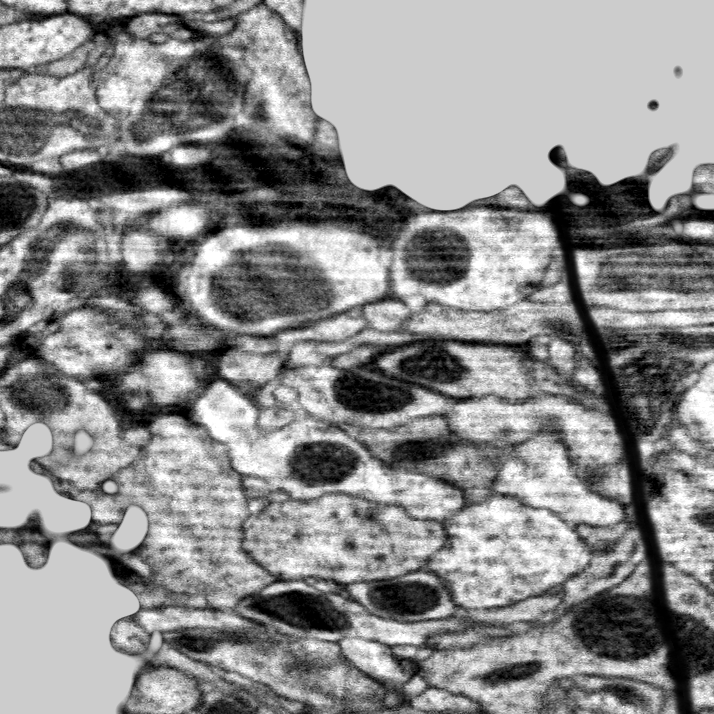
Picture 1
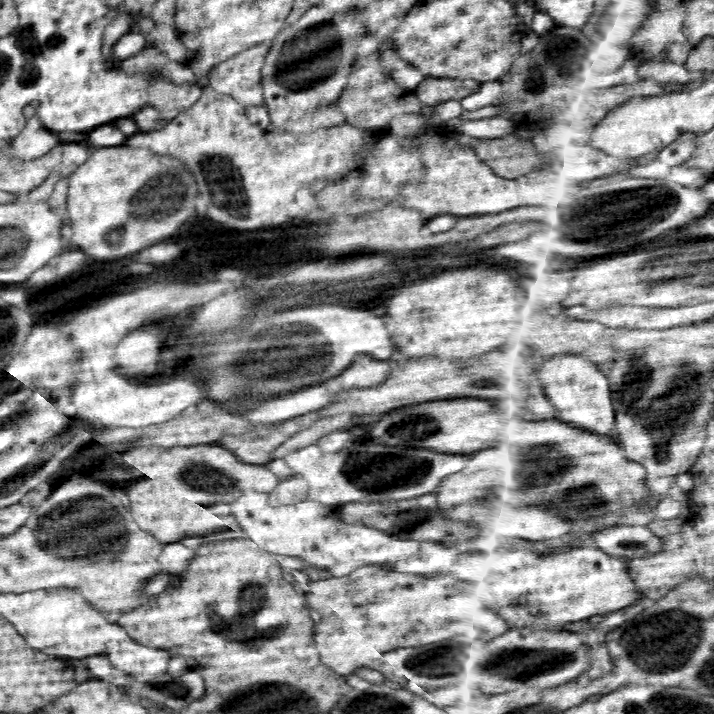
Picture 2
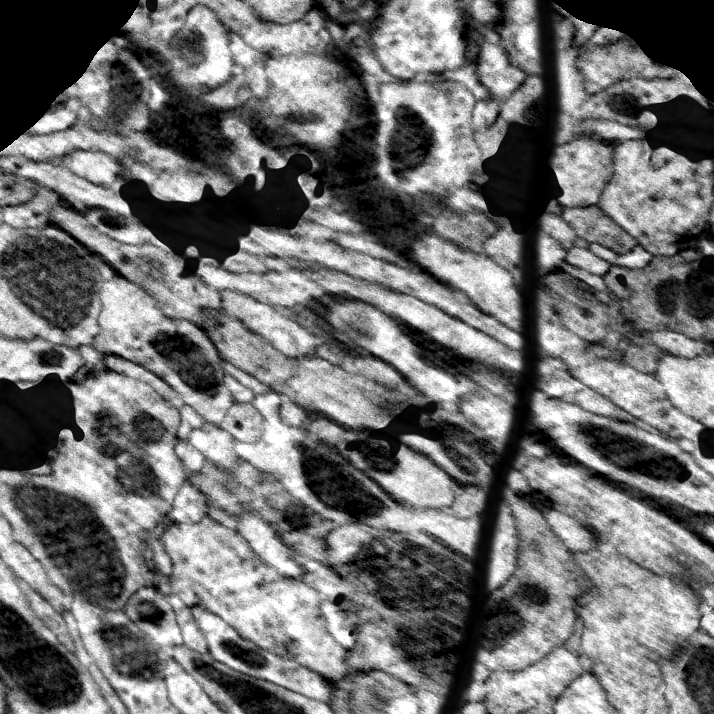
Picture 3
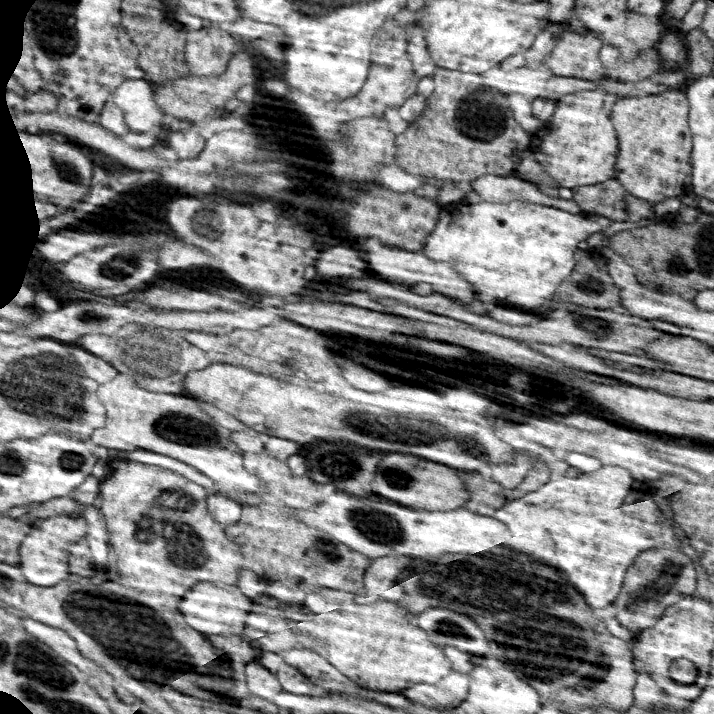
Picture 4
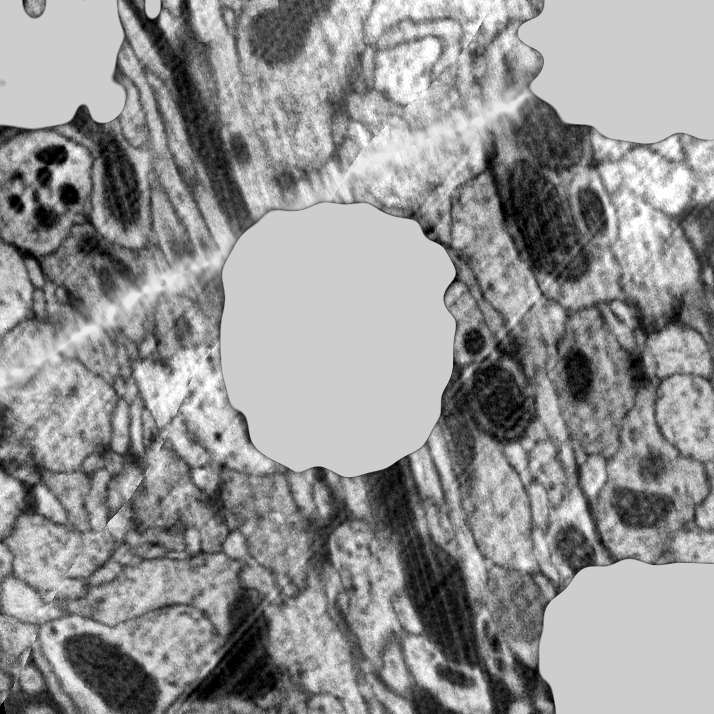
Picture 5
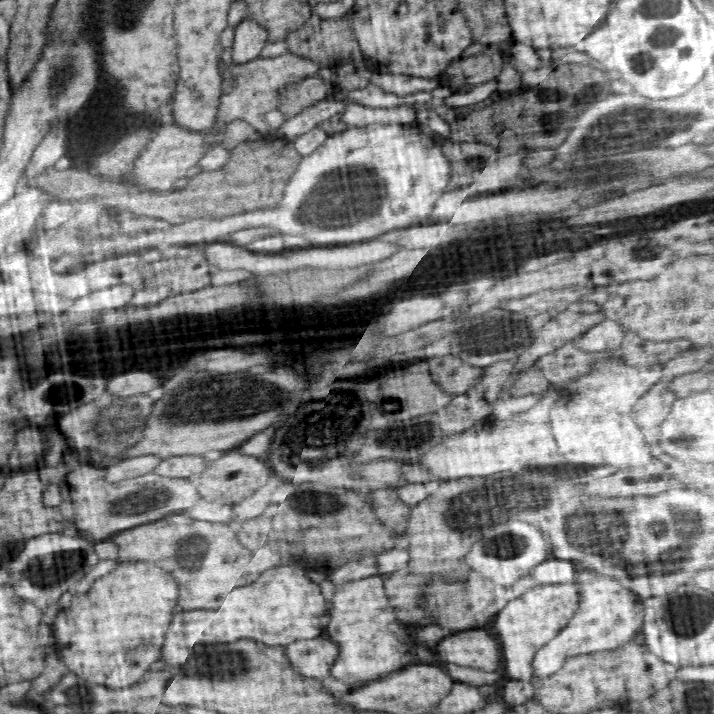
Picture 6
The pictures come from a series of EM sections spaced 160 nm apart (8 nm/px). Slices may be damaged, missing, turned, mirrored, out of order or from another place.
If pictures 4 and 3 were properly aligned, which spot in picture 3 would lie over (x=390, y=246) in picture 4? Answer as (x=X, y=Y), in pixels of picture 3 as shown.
(x=424, y=227)

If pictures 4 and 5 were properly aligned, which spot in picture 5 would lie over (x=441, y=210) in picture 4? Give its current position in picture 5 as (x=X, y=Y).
(x=230, y=461)

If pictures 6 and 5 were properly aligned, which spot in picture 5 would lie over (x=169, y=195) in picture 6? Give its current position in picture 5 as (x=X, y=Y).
(x=287, y=597)

